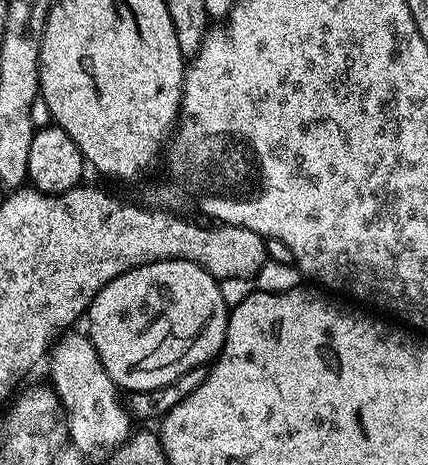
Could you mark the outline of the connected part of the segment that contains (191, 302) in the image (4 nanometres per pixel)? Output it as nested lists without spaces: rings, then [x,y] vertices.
[[[158,260],[142,264],[140,268],[131,268],[110,280],[95,294],[85,313],[85,321],[90,342],[115,385],[123,390],[127,388],[128,393],[154,393],[155,389],[181,378],[181,374],[214,361],[223,349],[228,315],[229,309],[221,298],[219,281],[204,268],[188,260]]]

